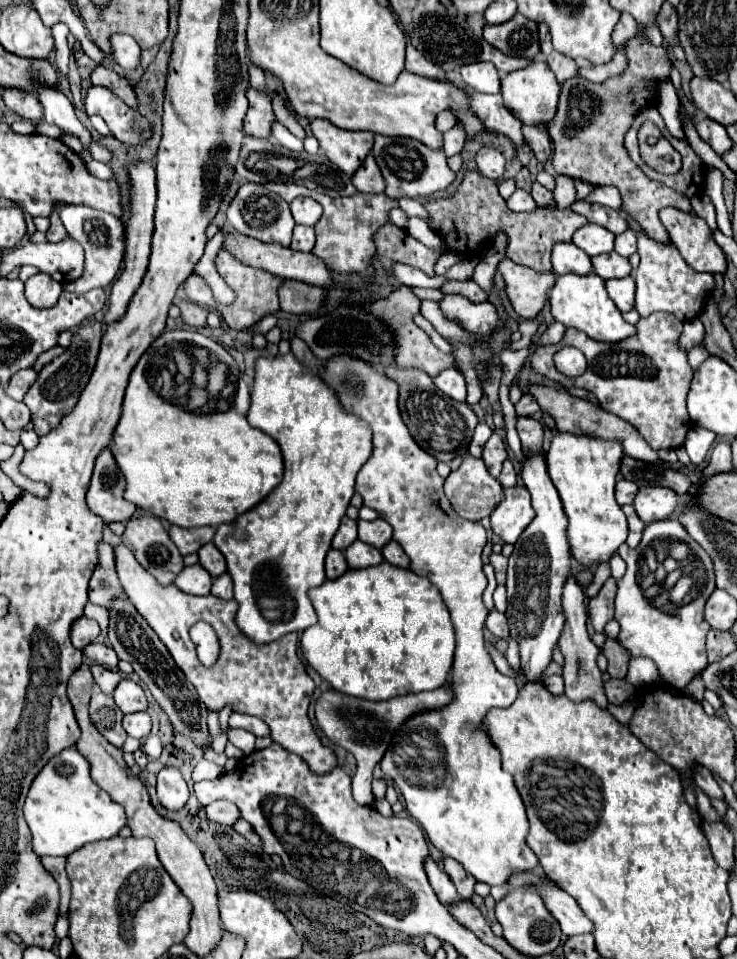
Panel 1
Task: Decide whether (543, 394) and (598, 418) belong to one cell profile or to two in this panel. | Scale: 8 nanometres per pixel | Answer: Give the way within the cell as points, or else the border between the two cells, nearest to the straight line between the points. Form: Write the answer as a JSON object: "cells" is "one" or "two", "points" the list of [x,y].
{"cells":"one","points":[[590,416]]}

